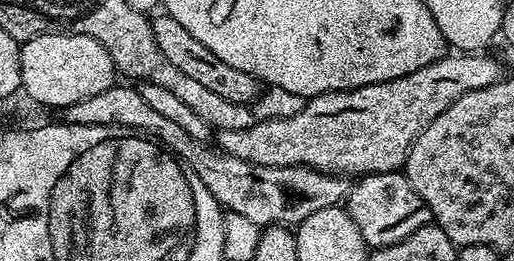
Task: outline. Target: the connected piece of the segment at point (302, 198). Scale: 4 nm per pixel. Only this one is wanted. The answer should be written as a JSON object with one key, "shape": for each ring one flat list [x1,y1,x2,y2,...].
{"shape":[[116,84,105,88,105,92,97,92,97,96,89,96,89,100,62,107,62,121,72,126,124,126,155,139,199,177,201,184,213,192,224,211,245,216,245,220,253,220,253,224,260,228,294,228,305,220,305,216,321,212,321,208,338,206,346,199,349,189,346,177,323,174,319,170,310,170,308,166,262,166,237,160,237,156,226,154,214,145,193,140,185,128,159,115,141,97,138,88,131,84,123,85,127,86]]}

